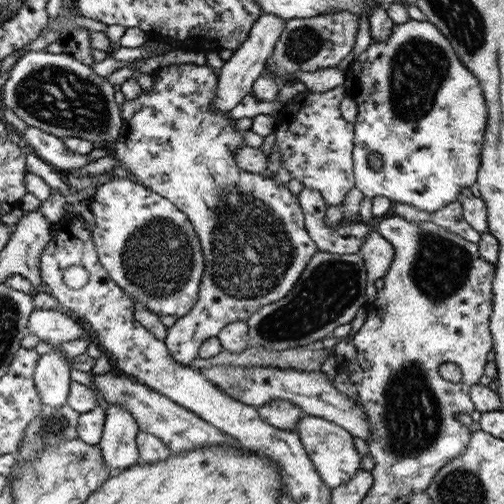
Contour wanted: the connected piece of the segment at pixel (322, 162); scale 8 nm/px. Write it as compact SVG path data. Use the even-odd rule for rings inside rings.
M343 85L322 93L304 92L285 104L285 123L275 125L274 145L281 152L280 164L302 188L317 190L327 207L342 204L345 193L354 186L352 171L353 123L341 118L339 102Z

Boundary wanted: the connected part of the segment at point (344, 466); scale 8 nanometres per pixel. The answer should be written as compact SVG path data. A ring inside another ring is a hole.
M303 415L295 425L295 431L303 445L309 460L315 467L315 472L330 489L347 482L353 474L360 470L361 457L353 447L351 434L345 429L325 420L311 415Z

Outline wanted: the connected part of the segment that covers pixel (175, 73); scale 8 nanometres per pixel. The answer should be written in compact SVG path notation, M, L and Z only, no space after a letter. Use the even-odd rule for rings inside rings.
M192 63L172 64L153 70L152 78L153 84L151 84L151 90L149 90L149 92L143 92L143 90L141 90L136 99L124 100L121 105L120 117L122 125L121 132L114 144L114 156L115 159L117 159L117 165L122 166L130 172L128 177L131 180L139 180L138 184L147 187L147 189L154 193L160 194L163 198L169 199L169 201L173 203L173 206L177 207L177 210L187 215L198 237L204 259L204 269L198 289L197 301L189 311L181 315L171 327L167 327L167 335L165 335L165 340L163 340L165 348L169 350L168 356L177 365L192 367L192 365L195 364L195 360L197 360L198 347L203 340L209 337L216 337L219 330L221 330L225 324L239 321L245 322L245 319L247 319L253 311L261 308L261 306L284 298L289 293L289 290L293 289L297 279L301 276L302 270L305 269L307 262L313 257L313 254L315 254L316 245L307 235L305 227L303 227L303 210L301 210L301 206L299 206L298 196L289 192L286 186L279 186L277 180L274 178L267 178L260 174L257 175L251 174L251 172L245 172L245 170L241 170L241 168L235 164L235 149L245 146L242 140L242 134L247 130L237 131L234 128L236 120L229 119L227 114L221 114L221 112L211 112L209 103L211 103L211 99L213 99L213 89L215 89L215 83L217 83L217 71L206 64L200 66Z

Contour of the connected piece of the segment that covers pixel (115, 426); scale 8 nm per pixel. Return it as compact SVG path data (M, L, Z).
M109 404L105 410L104 423L99 442L96 444L101 450L101 460L105 468L129 468L139 460L135 436L139 426L135 424L133 416L117 406Z

